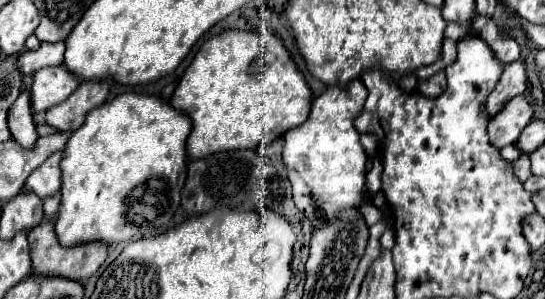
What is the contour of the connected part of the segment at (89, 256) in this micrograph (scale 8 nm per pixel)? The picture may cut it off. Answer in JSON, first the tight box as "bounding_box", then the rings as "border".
{"bounding_box":[27,220,109,282],"border":[[[43,220],[27,236],[29,236],[29,246],[31,246],[33,274],[43,274],[43,276],[65,276],[65,278],[83,282],[101,268],[101,264],[107,258],[107,250],[109,250],[107,242],[85,242],[85,244],[75,244],[75,246],[61,246],[55,234],[55,220]]]}

